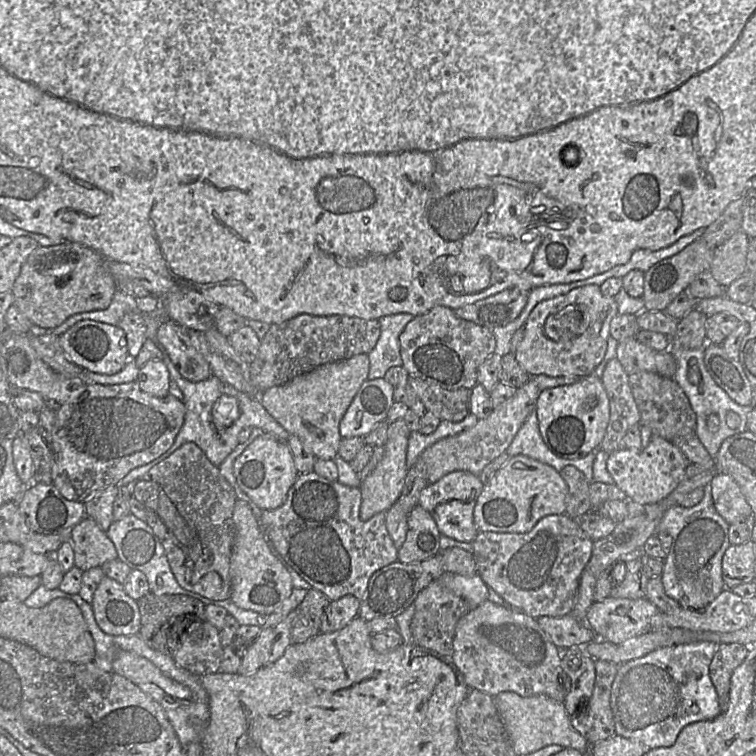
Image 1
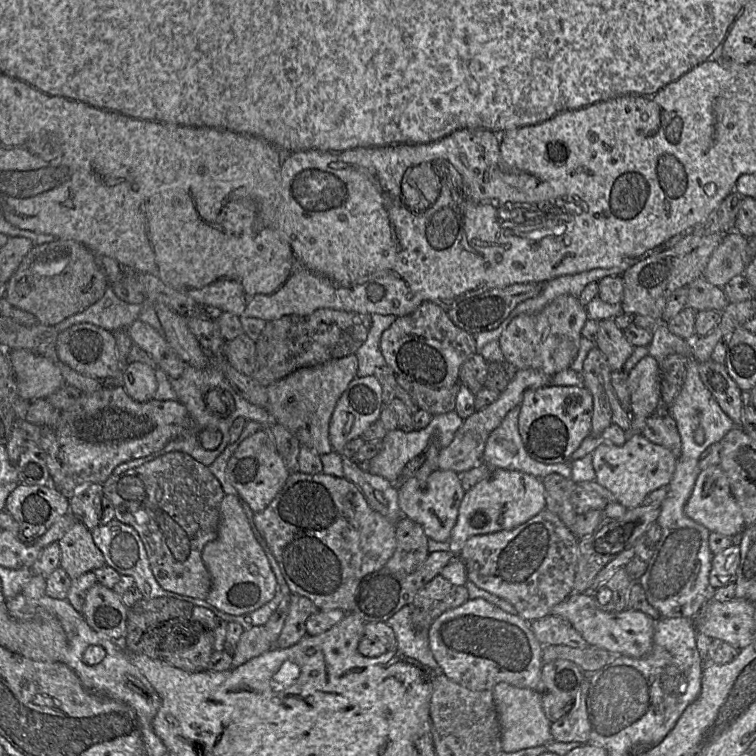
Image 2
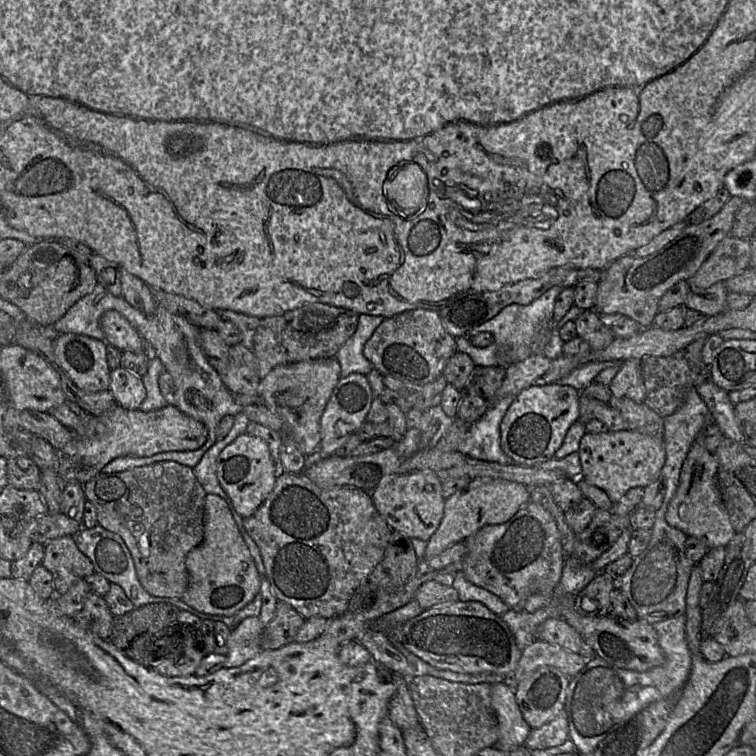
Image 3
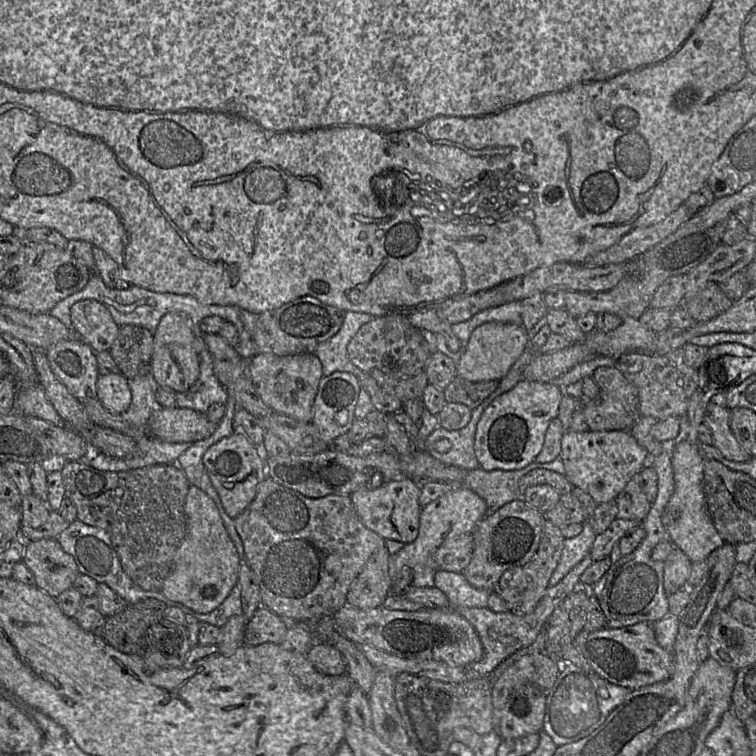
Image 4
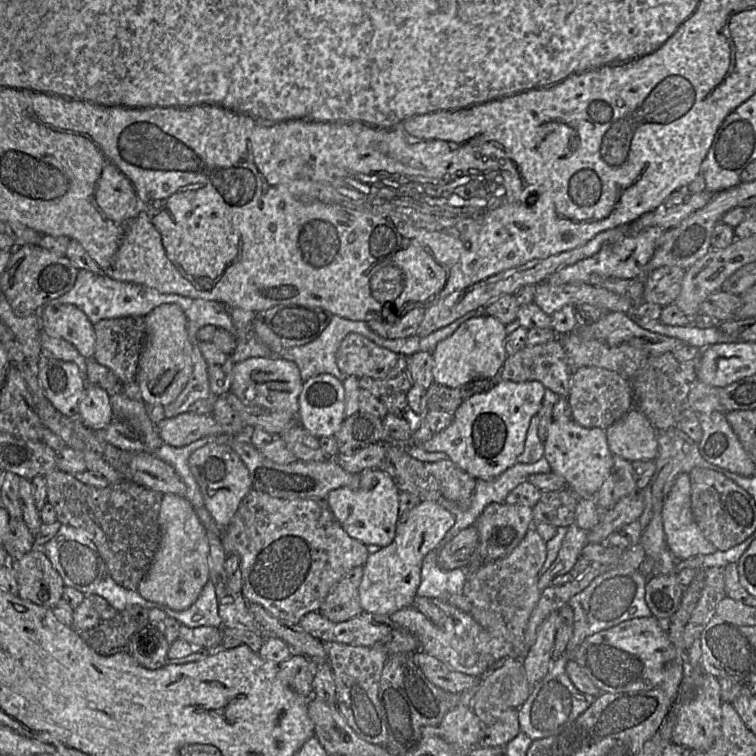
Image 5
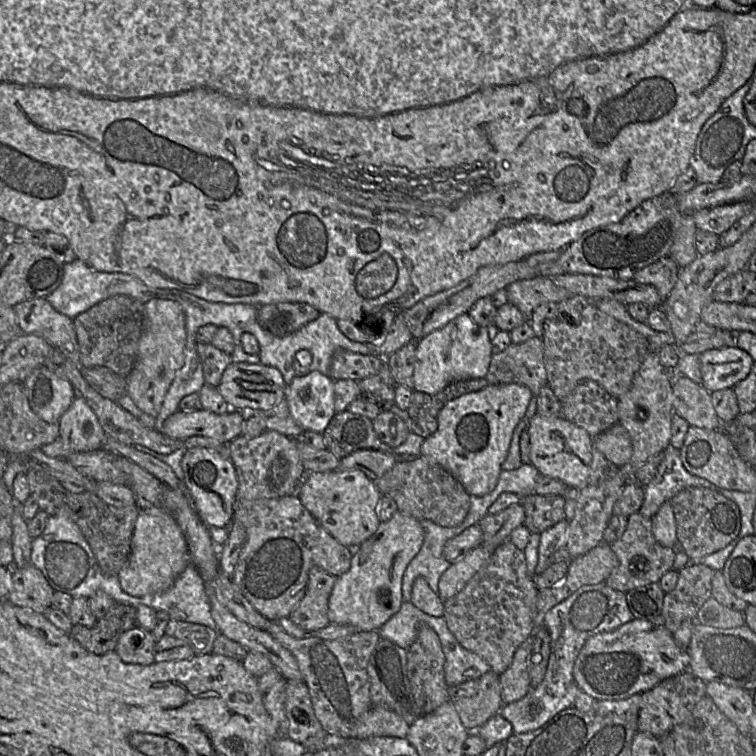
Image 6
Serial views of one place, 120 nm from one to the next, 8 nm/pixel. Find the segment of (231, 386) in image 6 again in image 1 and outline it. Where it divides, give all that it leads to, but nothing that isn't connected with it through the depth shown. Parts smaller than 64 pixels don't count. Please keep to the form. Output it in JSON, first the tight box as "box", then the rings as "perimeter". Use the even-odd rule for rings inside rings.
{"box":[259,354,369,459],"perimeter":[[[359,354],[349,359],[321,365],[289,382],[260,392],[259,401],[290,435],[298,437],[317,459],[338,456],[342,440],[339,424],[361,385],[368,380],[369,358]]]}

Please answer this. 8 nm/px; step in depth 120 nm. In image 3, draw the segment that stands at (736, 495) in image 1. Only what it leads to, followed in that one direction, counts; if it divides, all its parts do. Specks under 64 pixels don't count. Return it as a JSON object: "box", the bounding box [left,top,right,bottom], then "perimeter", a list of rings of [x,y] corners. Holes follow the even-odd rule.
{"box":[666,434,736,549],"perimeter":[[[705,434],[692,444],[680,472],[679,486],[666,511],[667,523],[688,537],[704,539],[710,549],[726,547],[736,534],[717,484],[718,465],[704,445]]]}

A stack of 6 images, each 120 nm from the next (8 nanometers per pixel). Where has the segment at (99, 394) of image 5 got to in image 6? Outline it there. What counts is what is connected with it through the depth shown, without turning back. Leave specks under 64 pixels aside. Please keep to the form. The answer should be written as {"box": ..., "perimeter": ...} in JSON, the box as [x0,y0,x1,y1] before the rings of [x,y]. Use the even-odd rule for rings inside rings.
{"box":[41,396,105,459],"perimeter":[[[76,396],[58,421],[59,436],[41,451],[52,458],[66,459],[75,452],[91,452],[104,447],[105,433],[96,414],[81,396]]]}

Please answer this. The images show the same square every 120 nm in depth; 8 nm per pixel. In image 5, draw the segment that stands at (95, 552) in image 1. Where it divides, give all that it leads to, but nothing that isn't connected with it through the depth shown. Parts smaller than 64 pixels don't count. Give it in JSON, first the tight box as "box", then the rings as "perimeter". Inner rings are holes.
{"box":[9,547,63,608],"perimeter":[[[35,547],[9,563],[16,574],[17,595],[21,599],[51,608],[62,598],[63,580],[41,547]]]}

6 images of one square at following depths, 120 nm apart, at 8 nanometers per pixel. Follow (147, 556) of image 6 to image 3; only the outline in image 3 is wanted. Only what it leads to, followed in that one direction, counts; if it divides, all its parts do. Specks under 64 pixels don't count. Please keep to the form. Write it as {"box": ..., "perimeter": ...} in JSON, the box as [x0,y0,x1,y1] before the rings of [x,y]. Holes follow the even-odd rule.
{"box":[181,494,263,616],"perimeter":[[[207,494],[204,502],[202,542],[186,557],[188,587],[181,600],[210,615],[230,616],[250,603],[259,593],[263,576],[244,541],[229,503],[218,495]]]}

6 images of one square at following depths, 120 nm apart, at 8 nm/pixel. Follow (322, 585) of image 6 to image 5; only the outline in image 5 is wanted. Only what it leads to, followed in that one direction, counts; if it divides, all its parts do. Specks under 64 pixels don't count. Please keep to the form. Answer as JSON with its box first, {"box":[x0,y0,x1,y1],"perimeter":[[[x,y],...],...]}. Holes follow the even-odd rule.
{"box":[318,566,363,622],"perimeter":[[[363,566],[347,573],[331,589],[318,612],[332,622],[342,622],[361,614],[358,589],[363,576]]]}

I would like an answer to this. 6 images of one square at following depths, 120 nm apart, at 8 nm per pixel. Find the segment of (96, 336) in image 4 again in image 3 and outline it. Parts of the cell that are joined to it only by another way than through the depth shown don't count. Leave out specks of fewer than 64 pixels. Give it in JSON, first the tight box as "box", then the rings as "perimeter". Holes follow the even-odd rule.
{"box":[100,312,147,352],"perimeter":[[[105,312],[100,318],[100,326],[107,344],[121,351],[146,352],[147,345],[143,338],[119,312]]]}

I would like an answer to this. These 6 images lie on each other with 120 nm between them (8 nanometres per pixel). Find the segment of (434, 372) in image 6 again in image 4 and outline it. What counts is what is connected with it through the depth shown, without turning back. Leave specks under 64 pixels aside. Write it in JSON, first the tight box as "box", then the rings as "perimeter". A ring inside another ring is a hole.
{"box":[456,322,528,382],"perimeter":[[[487,322],[471,333],[456,361],[457,376],[471,382],[500,381],[527,349],[528,333],[522,325]]]}

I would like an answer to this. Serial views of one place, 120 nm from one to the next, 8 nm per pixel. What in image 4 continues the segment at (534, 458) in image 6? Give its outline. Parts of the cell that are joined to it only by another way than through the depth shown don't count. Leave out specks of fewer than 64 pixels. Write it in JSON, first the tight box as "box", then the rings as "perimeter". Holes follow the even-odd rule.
{"box":[559,428,649,504],"perimeter":[[[569,428],[561,439],[559,458],[570,484],[591,495],[598,504],[614,501],[631,478],[649,464],[648,451],[627,430],[578,432]]]}

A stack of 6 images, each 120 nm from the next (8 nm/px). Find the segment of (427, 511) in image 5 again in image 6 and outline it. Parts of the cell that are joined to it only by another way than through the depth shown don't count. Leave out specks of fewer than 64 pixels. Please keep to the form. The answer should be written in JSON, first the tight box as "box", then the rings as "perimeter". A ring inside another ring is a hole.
{"box":[328,512,424,632],"perimeter":[[[396,512],[389,520],[381,522],[375,533],[370,536],[365,542],[363,542],[358,547],[348,547],[353,555],[351,558],[351,565],[349,569],[337,577],[333,589],[331,591],[329,601],[328,601],[328,618],[331,624],[340,625],[351,625],[357,629],[359,632],[371,632],[377,631],[391,616],[393,616],[401,607],[403,602],[402,599],[402,581],[404,572],[409,564],[409,562],[417,555],[423,545],[424,540],[424,530],[421,525],[421,521],[402,514],[401,512]]]}

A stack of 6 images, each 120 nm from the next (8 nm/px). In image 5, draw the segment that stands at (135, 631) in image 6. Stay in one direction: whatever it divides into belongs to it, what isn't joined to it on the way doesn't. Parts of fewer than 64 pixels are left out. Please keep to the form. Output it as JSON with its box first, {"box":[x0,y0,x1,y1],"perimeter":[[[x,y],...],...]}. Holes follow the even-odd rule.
{"box":[126,625,170,669],"perimeter":[[[149,625],[130,638],[126,652],[141,666],[158,669],[167,664],[170,644],[160,629]]]}

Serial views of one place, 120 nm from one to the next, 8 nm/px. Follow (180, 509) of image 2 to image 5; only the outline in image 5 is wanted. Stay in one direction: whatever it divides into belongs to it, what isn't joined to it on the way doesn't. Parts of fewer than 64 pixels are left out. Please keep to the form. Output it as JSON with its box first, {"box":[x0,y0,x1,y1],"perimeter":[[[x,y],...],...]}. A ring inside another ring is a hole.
{"box":[44,469,164,591],"perimeter":[[[59,469],[46,473],[44,477],[47,500],[55,509],[57,521],[87,531],[111,578],[124,588],[136,591],[159,547],[159,513],[164,494],[131,479],[97,488]]]}

